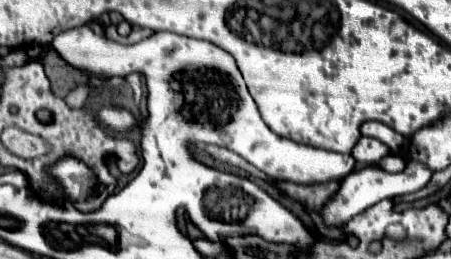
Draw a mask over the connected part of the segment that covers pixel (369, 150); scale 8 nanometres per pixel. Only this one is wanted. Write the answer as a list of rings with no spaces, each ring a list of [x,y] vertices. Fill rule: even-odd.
[[[361,137],[353,147],[353,157],[359,165],[379,165],[387,155],[391,155],[391,149],[373,137]]]

